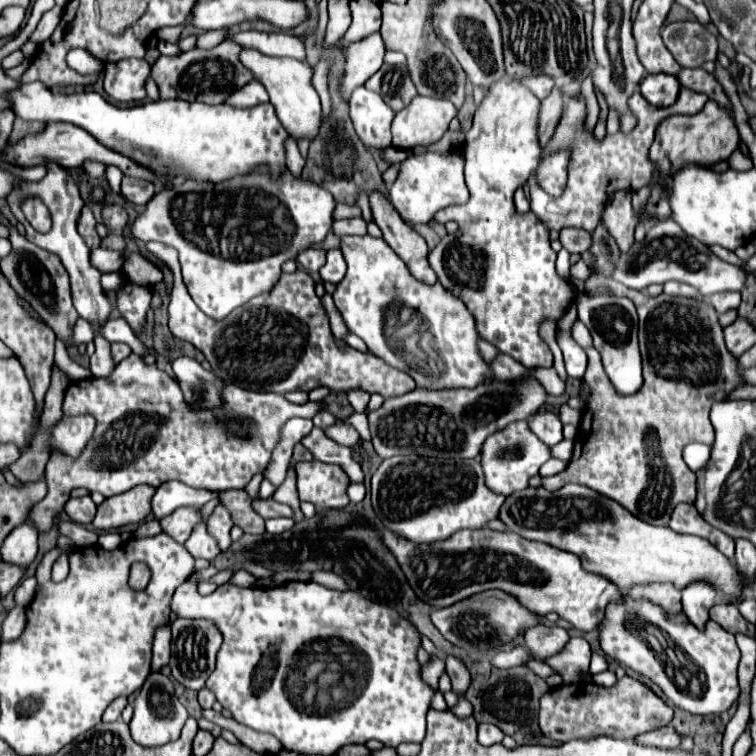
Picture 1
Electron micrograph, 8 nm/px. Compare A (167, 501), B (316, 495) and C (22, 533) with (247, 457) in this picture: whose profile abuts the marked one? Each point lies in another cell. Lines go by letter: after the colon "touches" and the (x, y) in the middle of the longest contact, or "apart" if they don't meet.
A: touches (188, 485)
B: apart
C: touches (33, 525)

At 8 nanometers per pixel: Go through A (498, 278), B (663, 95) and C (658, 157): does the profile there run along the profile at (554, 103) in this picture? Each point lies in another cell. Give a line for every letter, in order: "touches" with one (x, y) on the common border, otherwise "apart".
A: touches (536, 126)
B: apart
C: apart

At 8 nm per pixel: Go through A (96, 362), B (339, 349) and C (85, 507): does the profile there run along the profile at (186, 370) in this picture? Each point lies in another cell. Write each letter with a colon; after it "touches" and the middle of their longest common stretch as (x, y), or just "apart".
A: apart
B: touches (217, 377)
C: apart

